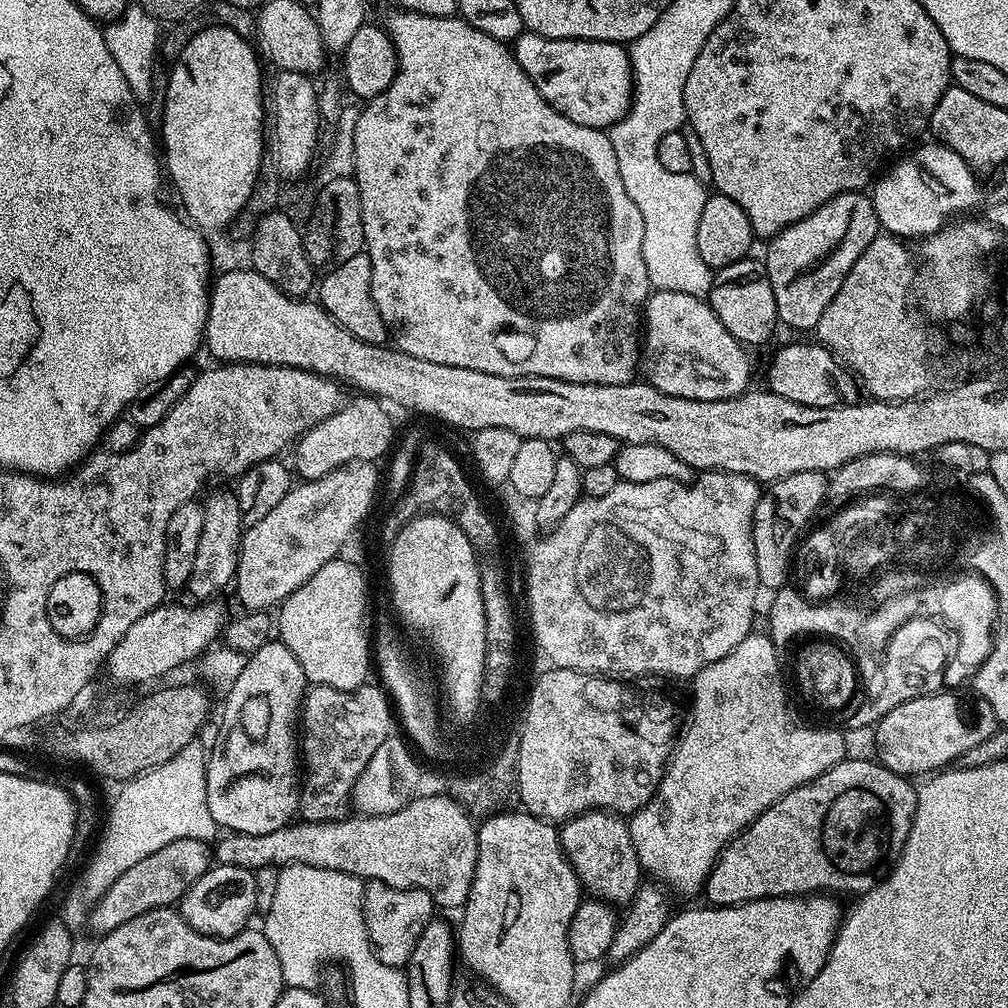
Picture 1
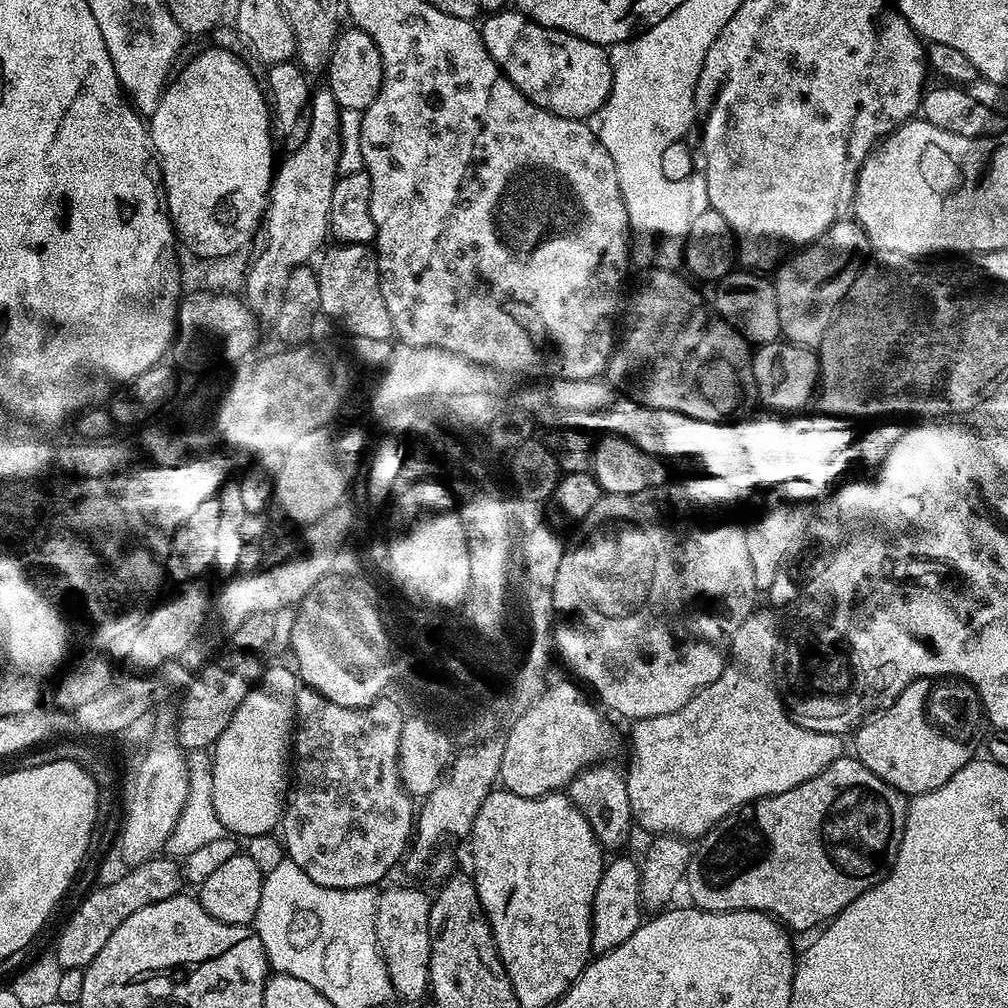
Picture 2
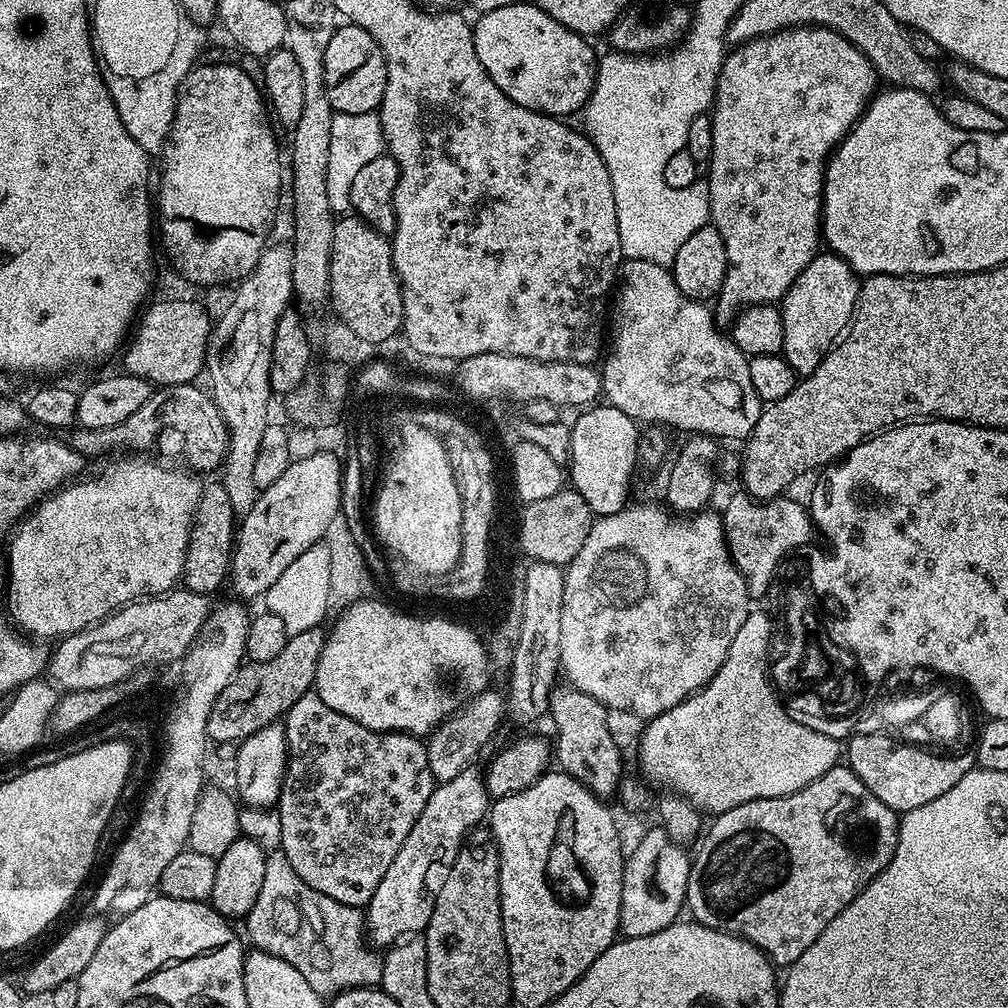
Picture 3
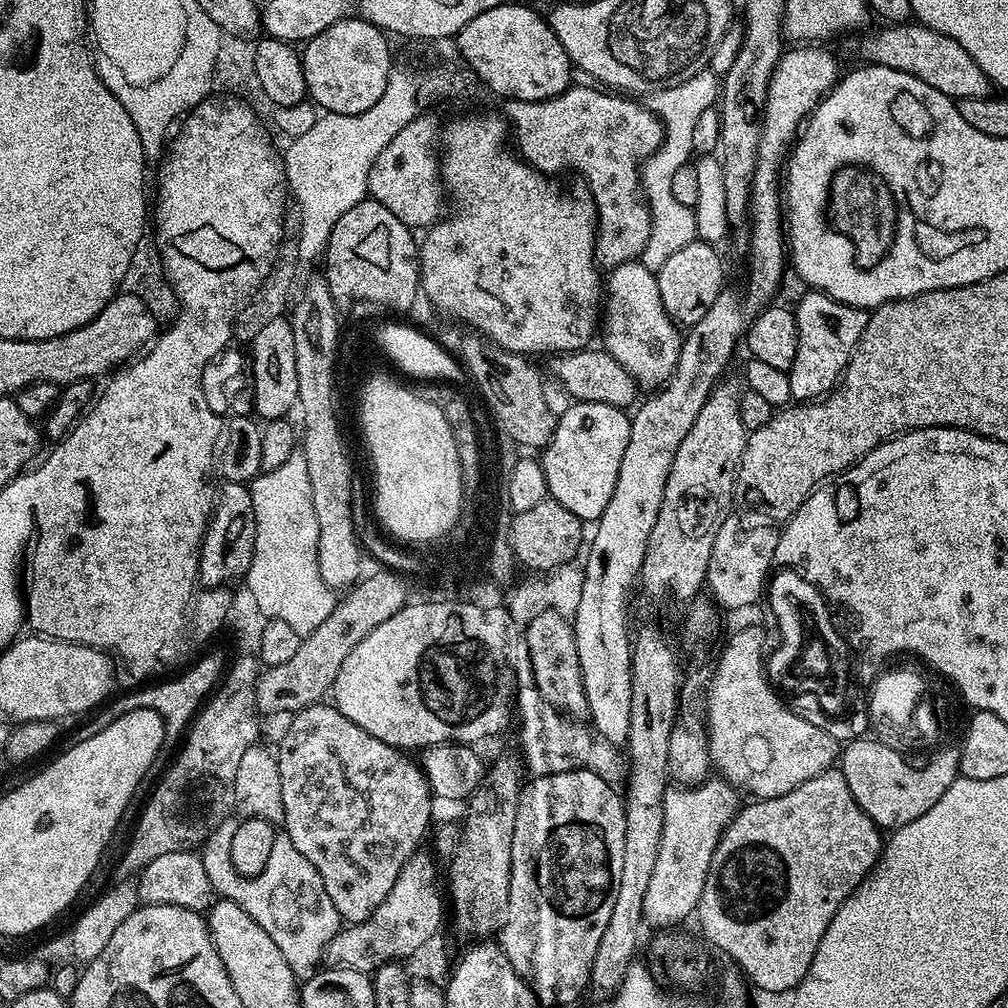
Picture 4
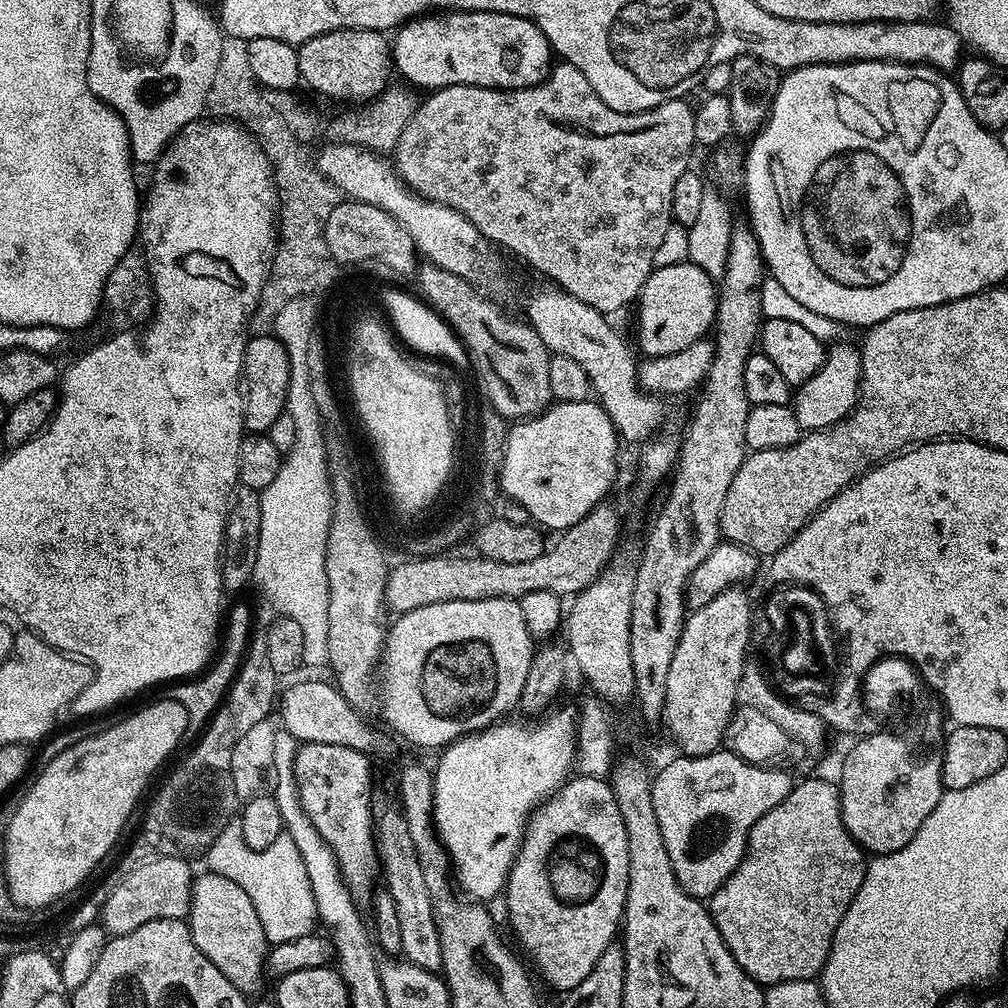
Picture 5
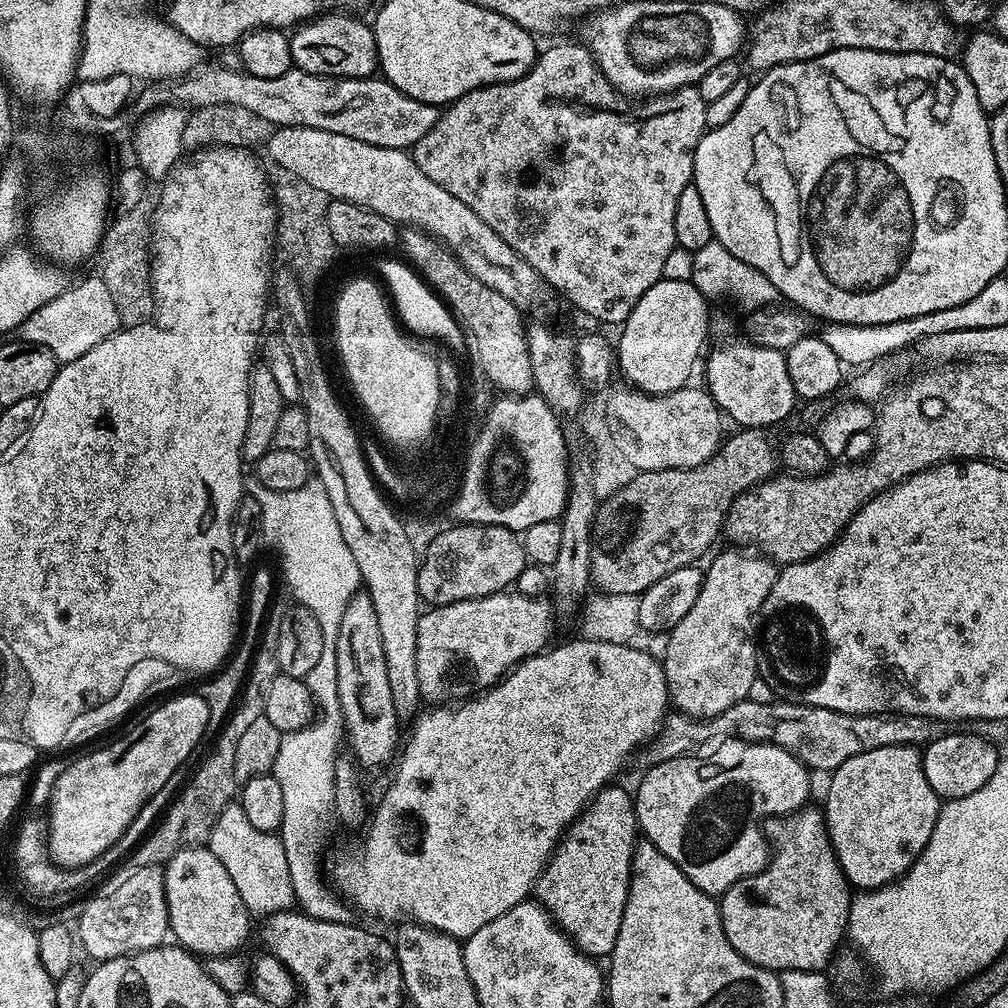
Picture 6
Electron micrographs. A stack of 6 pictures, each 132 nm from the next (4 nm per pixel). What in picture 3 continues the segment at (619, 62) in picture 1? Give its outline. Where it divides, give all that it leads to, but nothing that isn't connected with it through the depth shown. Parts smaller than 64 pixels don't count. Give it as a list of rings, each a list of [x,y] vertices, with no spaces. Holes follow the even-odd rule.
[[[517,2],[514,6],[502,6],[502,10],[490,10],[475,21],[472,37],[474,50],[478,54],[478,62],[490,74],[494,86],[506,94],[518,106],[526,106],[526,110],[541,112],[547,116],[557,118],[572,118],[575,112],[579,113],[592,97],[592,87],[596,85],[597,53],[592,53],[592,48],[585,37],[574,30],[562,26],[550,14],[546,14],[535,2]]]

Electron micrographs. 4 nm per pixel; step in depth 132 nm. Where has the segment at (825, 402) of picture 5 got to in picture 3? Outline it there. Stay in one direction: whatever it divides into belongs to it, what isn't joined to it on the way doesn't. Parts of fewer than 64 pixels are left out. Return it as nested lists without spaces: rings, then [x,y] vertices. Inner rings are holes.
[[[821,251],[794,278],[790,290],[784,295],[779,305],[782,313],[782,353],[784,361],[795,370],[797,377],[808,376],[818,370],[818,362],[845,335],[856,315],[856,303],[860,297],[861,277],[856,275],[852,267],[834,252]]]

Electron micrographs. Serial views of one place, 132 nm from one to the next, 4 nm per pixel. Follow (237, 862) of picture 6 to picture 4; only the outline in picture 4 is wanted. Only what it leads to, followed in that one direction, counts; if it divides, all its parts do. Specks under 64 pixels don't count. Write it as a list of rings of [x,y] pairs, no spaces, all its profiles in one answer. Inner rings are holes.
[[[231,819],[222,821],[204,840],[202,851],[199,853],[202,866],[206,866],[213,893],[225,900],[238,902],[238,906],[242,906],[242,910],[246,910],[246,914],[250,914],[250,918],[254,918],[254,922],[258,922],[258,926],[262,926],[262,930],[270,934],[274,946],[282,950],[282,958],[286,958],[290,970],[297,978],[311,976],[323,961],[330,938],[334,938],[334,934],[342,927],[338,910],[334,910],[334,902],[330,902],[326,886],[322,886],[322,877],[319,876],[318,870],[314,870],[314,866],[310,866],[310,862],[306,862],[306,858],[302,858],[302,853],[294,847],[294,842],[290,842],[287,832],[283,830],[277,831],[274,850],[270,850],[270,858],[266,861],[264,869],[257,876],[240,876],[230,862],[230,838],[233,827]]]

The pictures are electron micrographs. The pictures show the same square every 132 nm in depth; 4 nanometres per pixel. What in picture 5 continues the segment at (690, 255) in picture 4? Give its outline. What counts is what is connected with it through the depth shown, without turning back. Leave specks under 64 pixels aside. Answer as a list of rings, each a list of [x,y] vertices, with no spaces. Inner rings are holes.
[[[686,259],[674,266],[653,267],[652,273],[642,286],[636,308],[636,340],[644,351],[645,357],[678,354],[678,350],[686,350],[694,342],[705,339],[713,331],[716,323],[716,306],[718,303],[718,284],[702,266],[692,264]]]

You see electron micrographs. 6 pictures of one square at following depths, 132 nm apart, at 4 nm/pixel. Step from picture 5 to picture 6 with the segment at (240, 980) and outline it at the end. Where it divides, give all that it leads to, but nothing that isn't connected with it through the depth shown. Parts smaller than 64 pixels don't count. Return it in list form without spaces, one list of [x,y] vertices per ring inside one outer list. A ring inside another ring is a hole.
[[[201,846],[178,850],[163,870],[168,927],[175,943],[200,958],[239,953],[254,920],[242,902],[242,894],[238,894],[238,886],[234,886],[234,878],[226,874],[226,866],[214,858],[210,849]]]

